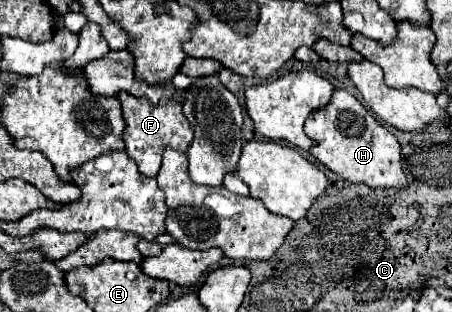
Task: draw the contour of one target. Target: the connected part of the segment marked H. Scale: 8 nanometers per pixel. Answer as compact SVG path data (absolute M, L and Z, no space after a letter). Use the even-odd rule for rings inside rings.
M336 89L328 107L314 111L304 125L310 139L316 139L316 147L310 155L318 159L326 169L334 171L350 183L364 183L370 189L404 189L408 187L402 171L400 143L396 137L382 127L374 115L348 91Z

